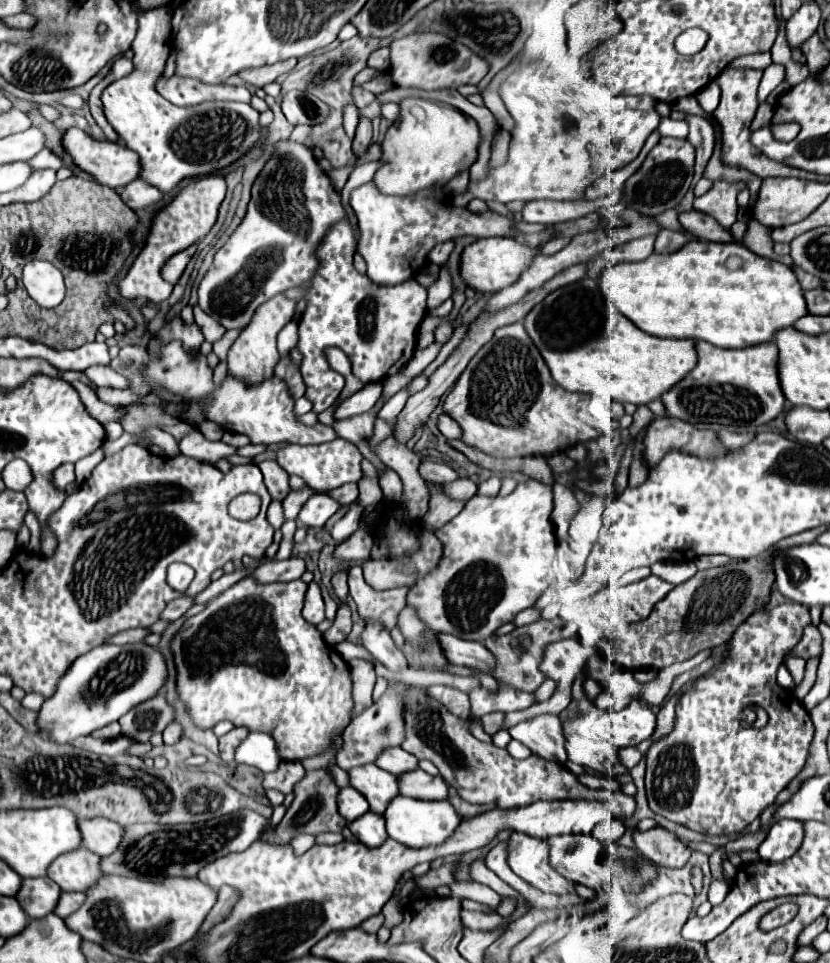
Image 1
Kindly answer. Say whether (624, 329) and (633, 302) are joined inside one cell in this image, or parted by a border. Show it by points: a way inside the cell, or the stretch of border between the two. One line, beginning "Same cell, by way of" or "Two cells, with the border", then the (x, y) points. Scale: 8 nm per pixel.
Two cells, with the border (598, 282), (604, 296), (616, 307), (616, 310), (625, 314), (626, 318), (634, 322), (640, 330), (652, 336), (677, 339), (691, 338), (695, 340)

